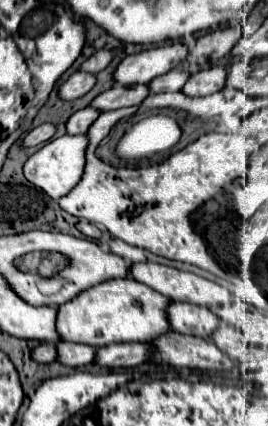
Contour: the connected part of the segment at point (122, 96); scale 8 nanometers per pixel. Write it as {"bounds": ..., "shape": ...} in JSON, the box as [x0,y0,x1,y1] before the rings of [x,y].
{"bounds":[91,85,149,111],"shape":[[[137,85],[137,87],[111,87],[109,91],[97,95],[91,105],[101,109],[101,111],[111,111],[111,109],[121,109],[121,107],[131,107],[131,105],[141,105],[143,99],[149,95],[149,85]]]}

